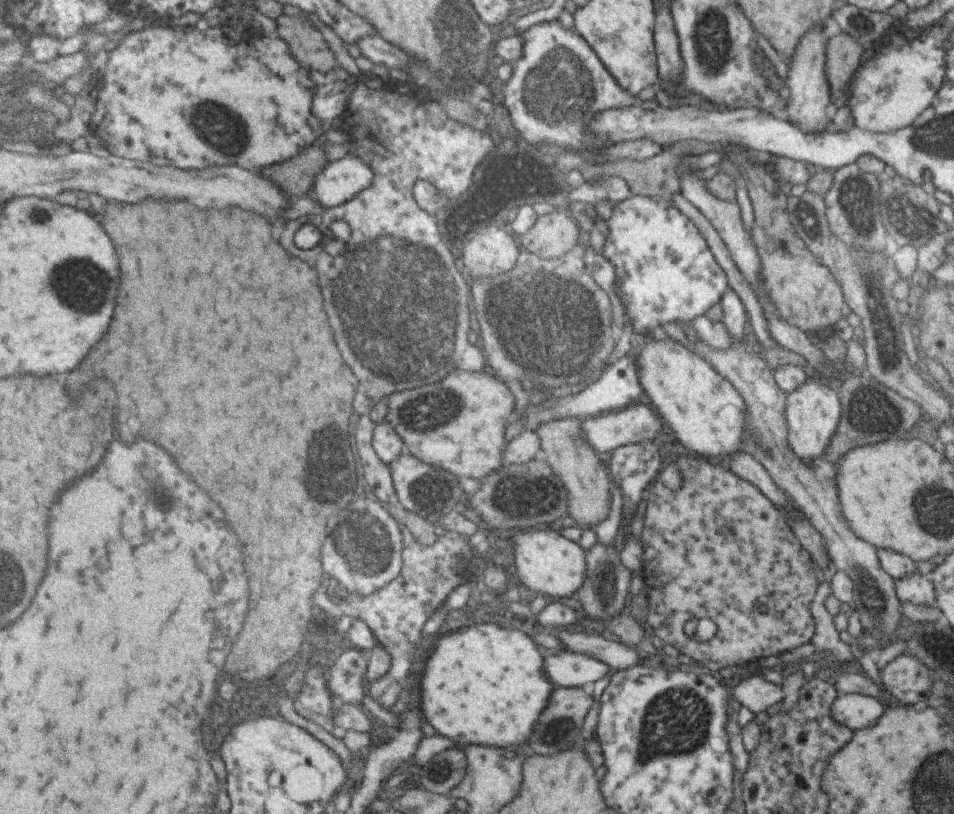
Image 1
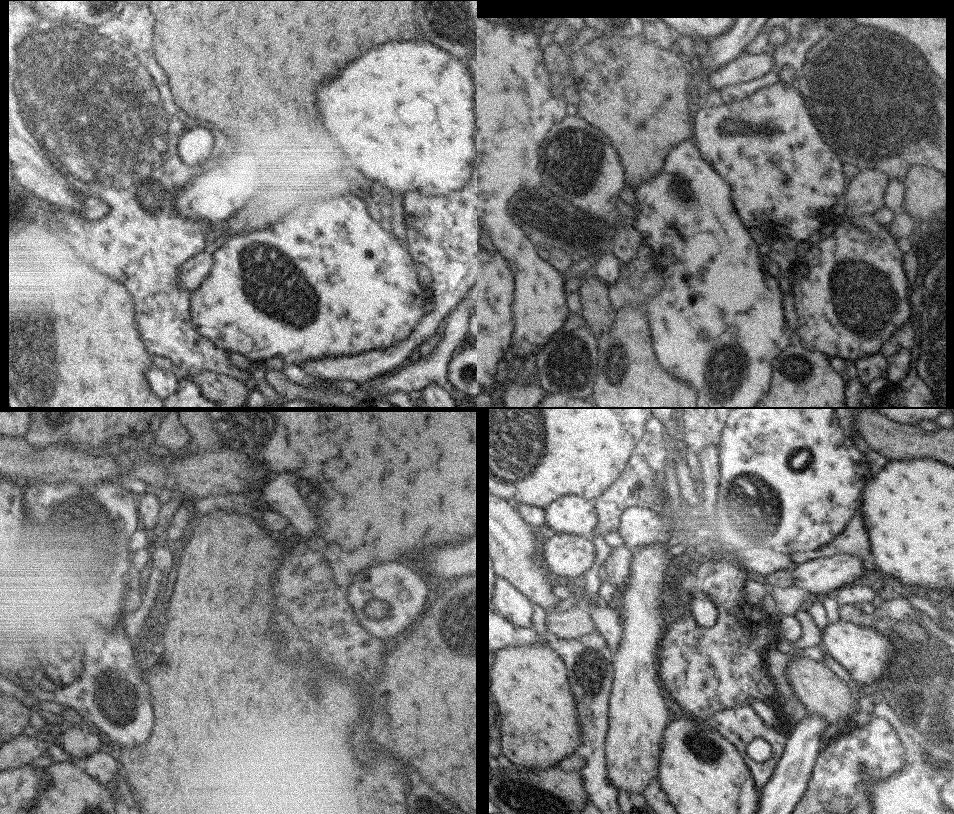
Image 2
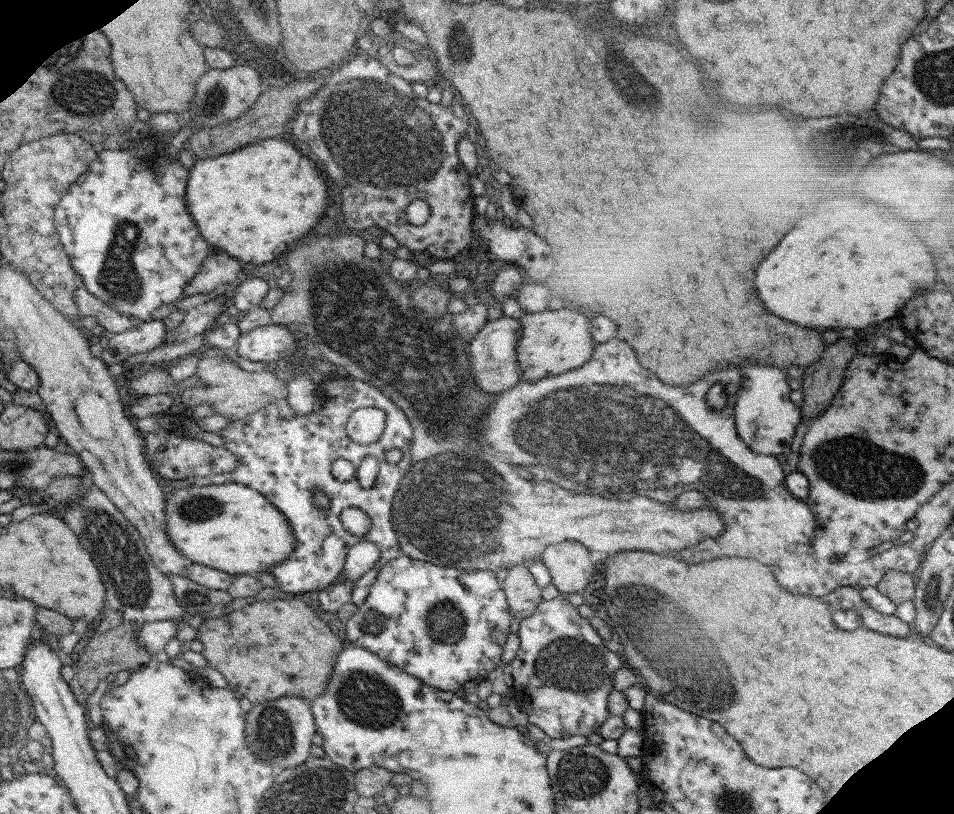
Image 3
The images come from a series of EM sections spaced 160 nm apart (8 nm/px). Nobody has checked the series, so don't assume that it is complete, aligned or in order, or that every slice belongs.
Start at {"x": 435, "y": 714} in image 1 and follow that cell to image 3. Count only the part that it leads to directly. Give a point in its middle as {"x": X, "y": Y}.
{"x": 256, "y": 202}

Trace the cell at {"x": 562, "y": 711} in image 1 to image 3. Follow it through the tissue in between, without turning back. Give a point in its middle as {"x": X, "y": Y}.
{"x": 220, "y": 269}

